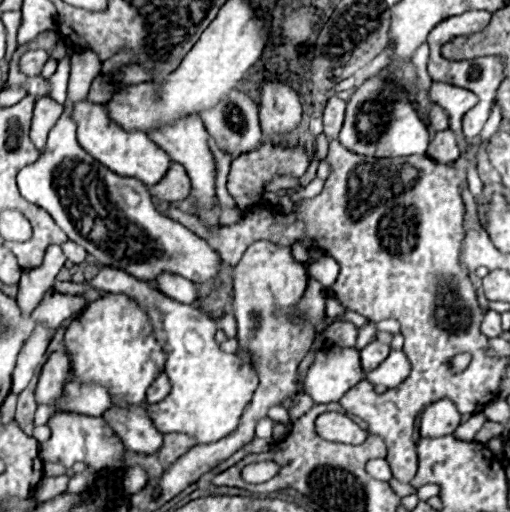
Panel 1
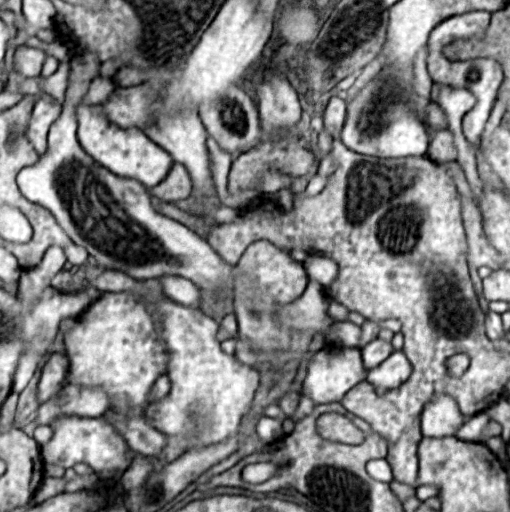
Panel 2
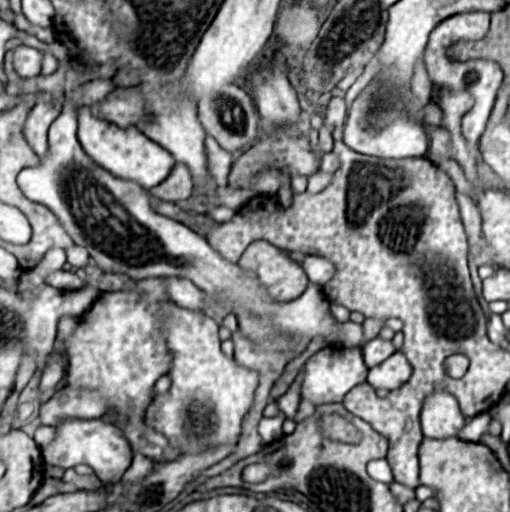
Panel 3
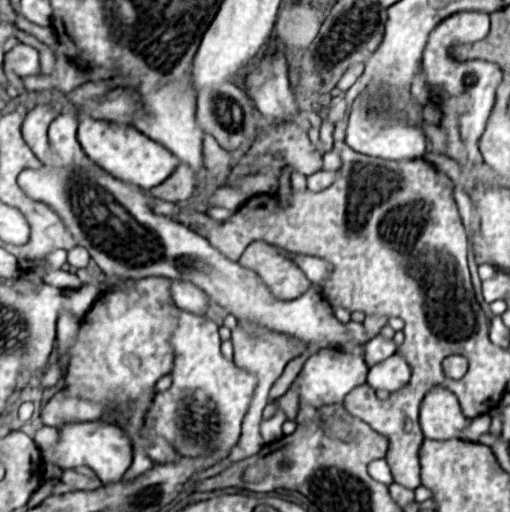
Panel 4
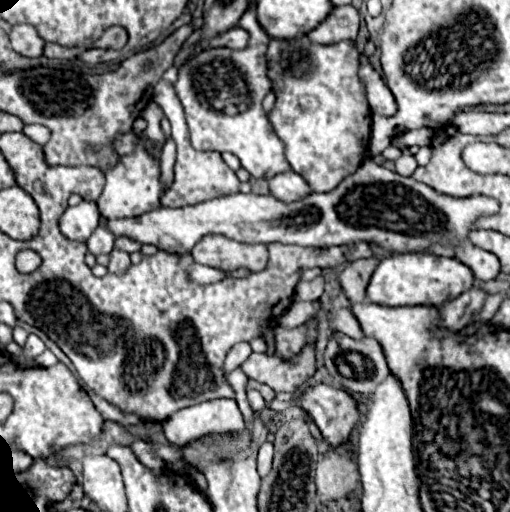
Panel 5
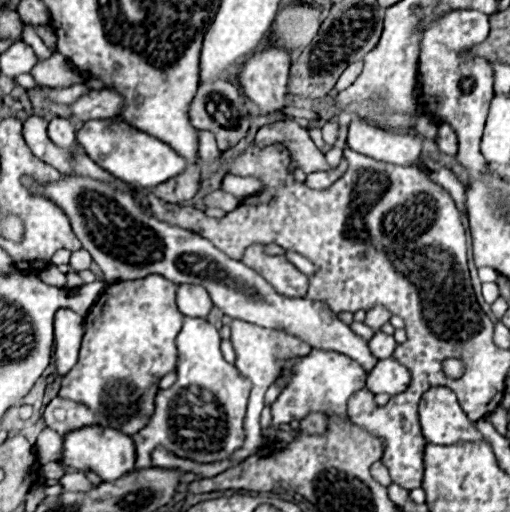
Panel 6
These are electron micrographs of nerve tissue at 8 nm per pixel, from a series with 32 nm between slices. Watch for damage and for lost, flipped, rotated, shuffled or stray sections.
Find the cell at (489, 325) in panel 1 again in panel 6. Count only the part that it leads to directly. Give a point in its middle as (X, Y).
(504, 340)

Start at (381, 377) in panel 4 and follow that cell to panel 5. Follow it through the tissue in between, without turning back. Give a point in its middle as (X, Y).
(77, 222)

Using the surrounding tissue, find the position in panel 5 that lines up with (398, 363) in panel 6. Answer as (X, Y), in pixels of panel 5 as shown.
(78, 236)

